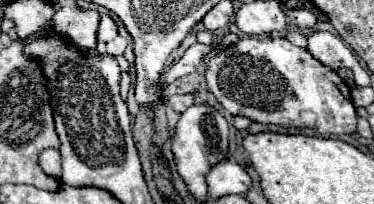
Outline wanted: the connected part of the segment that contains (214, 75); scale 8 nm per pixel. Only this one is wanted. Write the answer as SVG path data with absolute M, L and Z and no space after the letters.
M245 37L239 43L229 45L207 59L205 79L209 91L231 115L245 115L251 121L275 123L283 127L309 127L321 135L343 135L355 133L357 129L357 111L351 103L349 87L341 81L341 77L317 61L307 49L295 47L283 37L275 37L273 41Z

